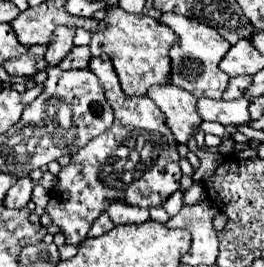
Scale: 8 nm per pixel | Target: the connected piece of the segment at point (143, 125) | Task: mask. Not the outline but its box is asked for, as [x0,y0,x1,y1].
[44,54,182,246]

